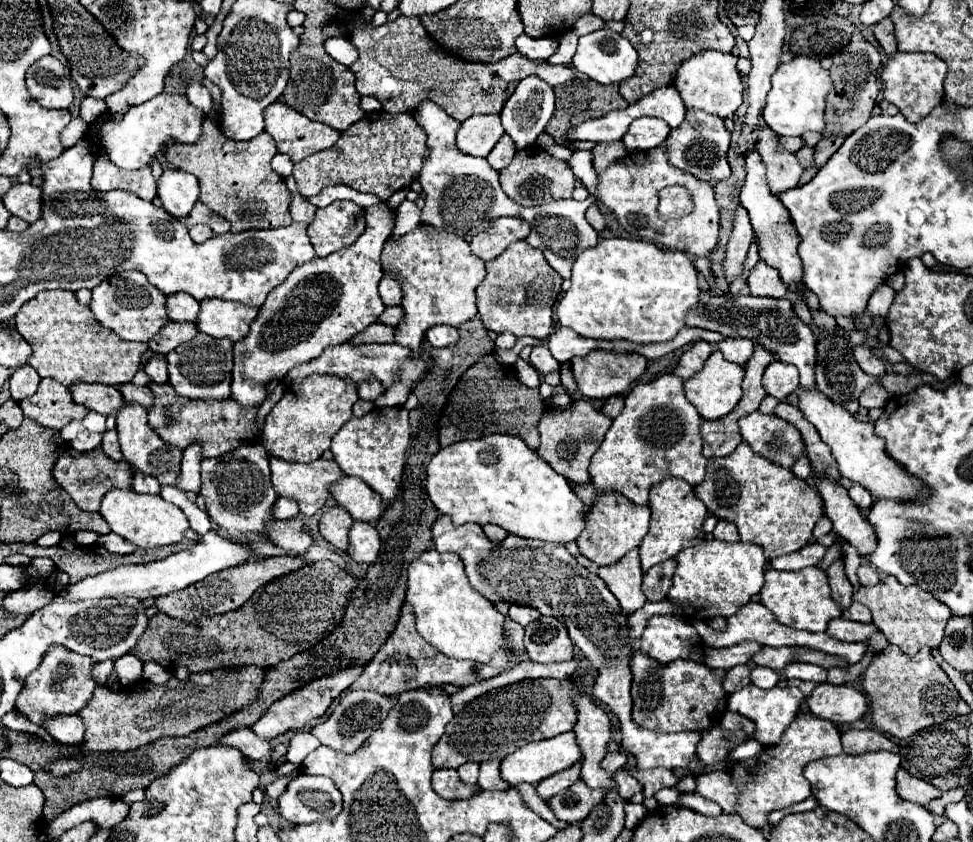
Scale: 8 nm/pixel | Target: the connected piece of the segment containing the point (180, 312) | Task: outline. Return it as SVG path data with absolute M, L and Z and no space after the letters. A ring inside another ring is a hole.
M176 293L166 297L166 311L170 321L196 321L200 303L188 293Z

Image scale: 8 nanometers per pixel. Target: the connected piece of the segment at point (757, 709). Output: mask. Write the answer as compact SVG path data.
M746 685L740 691L732 693L728 697L728 709L734 713L740 713L748 719L752 719L756 731L754 731L754 739L760 741L762 745L772 745L778 743L782 731L796 719L796 715L800 713L804 703L804 695L798 687L772 687L768 691L756 687L756 685Z

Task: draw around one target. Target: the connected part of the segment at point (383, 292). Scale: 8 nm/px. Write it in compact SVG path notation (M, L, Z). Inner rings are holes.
M384 275L380 285L378 285L378 291L380 291L380 299L386 303L386 305L400 305L402 301L402 291L400 291L400 283L392 277L392 275Z

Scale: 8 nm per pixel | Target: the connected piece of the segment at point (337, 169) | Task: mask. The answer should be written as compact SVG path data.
M384 109L366 113L358 123L342 131L338 143L330 149L314 153L300 163L294 163L294 179L300 195L318 195L328 185L350 185L356 191L378 195L386 201L392 193L408 187L420 173L426 153L424 129L412 113L388 113Z

